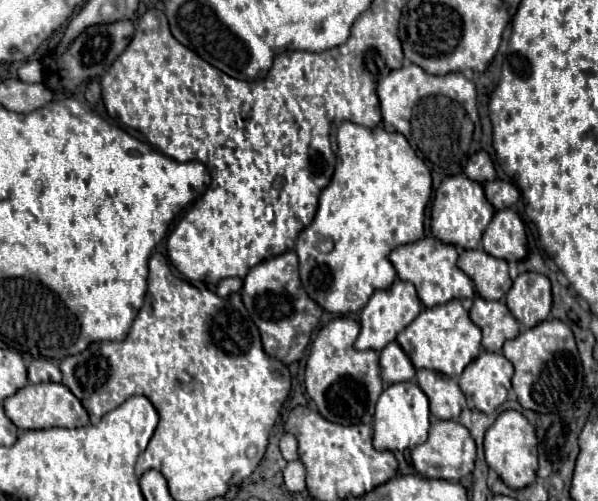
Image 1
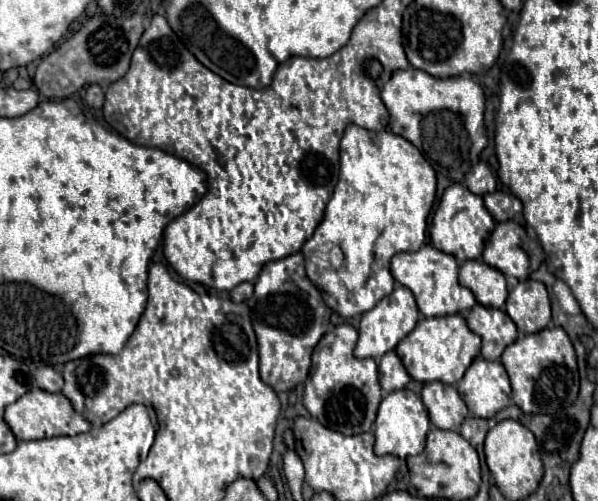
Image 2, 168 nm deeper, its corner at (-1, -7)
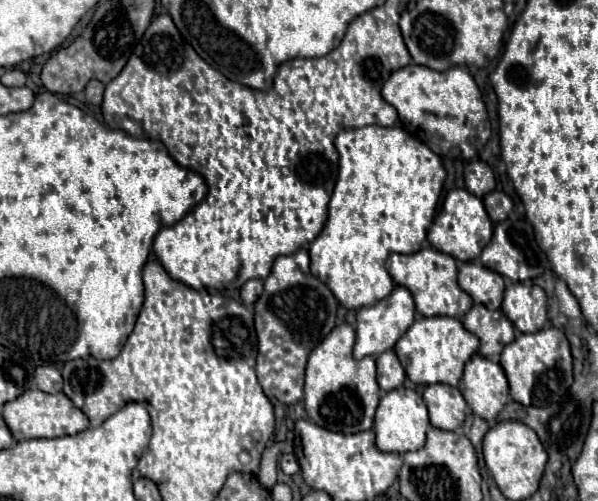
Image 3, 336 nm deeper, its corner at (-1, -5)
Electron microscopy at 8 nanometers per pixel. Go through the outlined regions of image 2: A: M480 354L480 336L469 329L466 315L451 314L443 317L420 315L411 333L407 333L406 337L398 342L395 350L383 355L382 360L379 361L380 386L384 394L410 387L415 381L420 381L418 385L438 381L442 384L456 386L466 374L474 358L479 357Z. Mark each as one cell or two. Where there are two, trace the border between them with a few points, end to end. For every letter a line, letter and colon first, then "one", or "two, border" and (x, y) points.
A: two, border (395, 350), (403, 366), (412, 381)

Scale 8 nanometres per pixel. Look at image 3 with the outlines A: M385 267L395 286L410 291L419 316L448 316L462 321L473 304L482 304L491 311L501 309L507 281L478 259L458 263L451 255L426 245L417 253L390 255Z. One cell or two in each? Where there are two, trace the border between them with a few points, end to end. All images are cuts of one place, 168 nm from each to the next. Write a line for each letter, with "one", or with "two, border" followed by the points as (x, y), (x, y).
A: two, border (458, 263), (456, 268), (457, 283), (471, 298), (473, 303)

